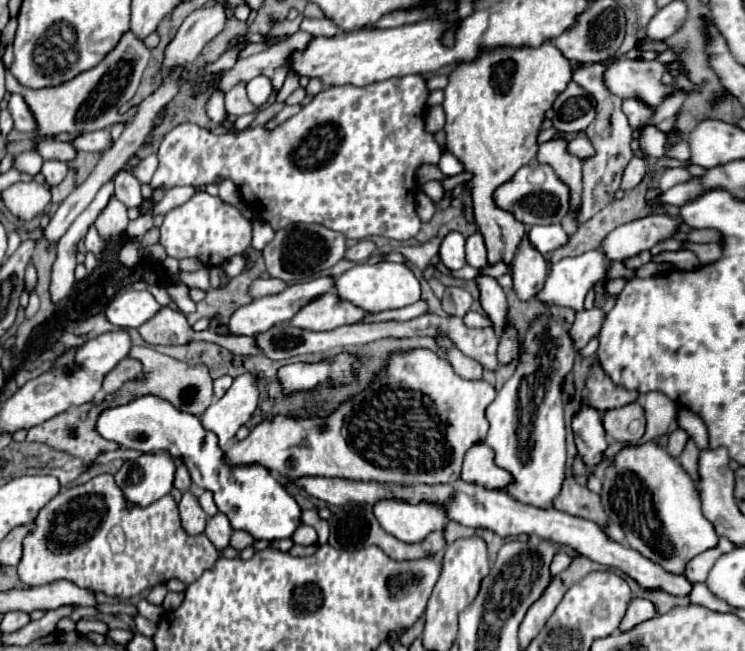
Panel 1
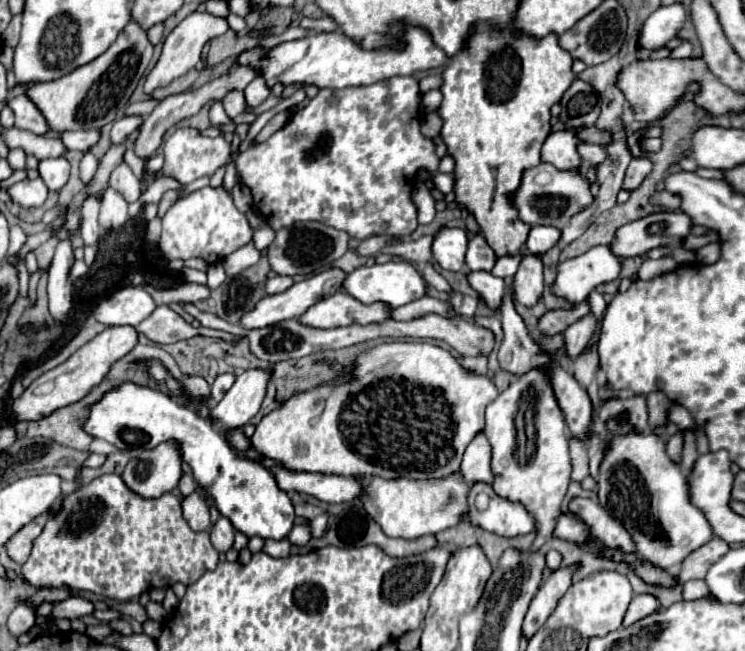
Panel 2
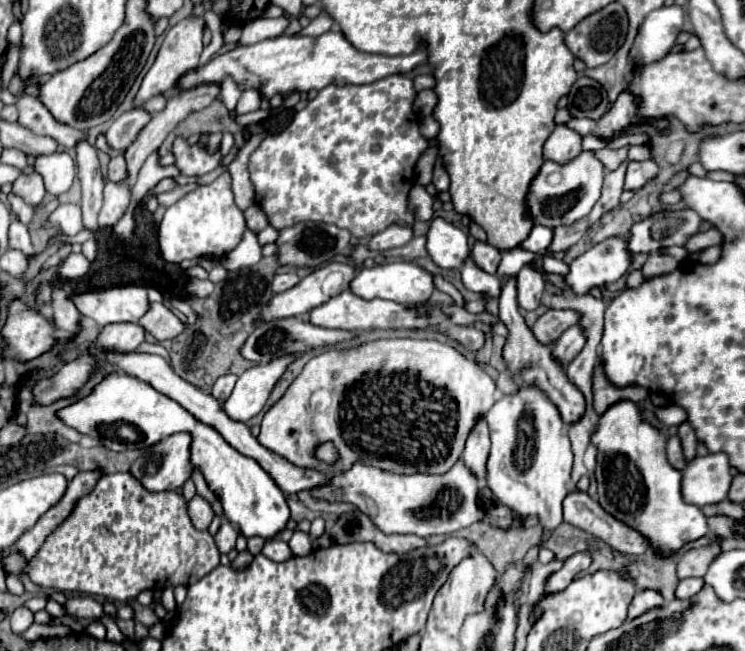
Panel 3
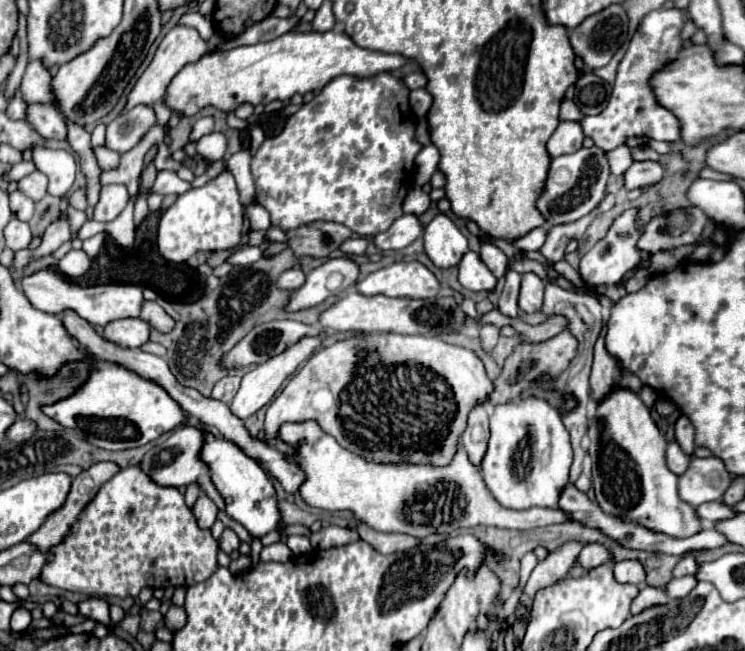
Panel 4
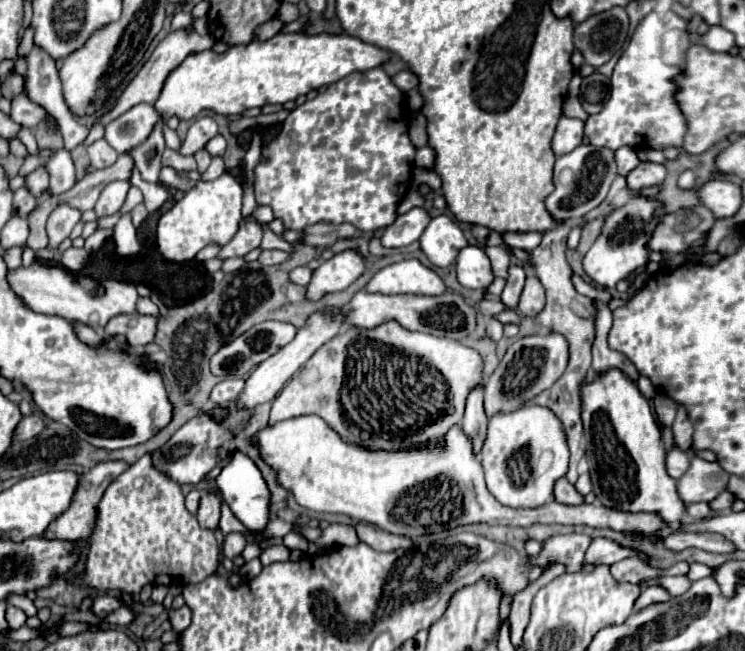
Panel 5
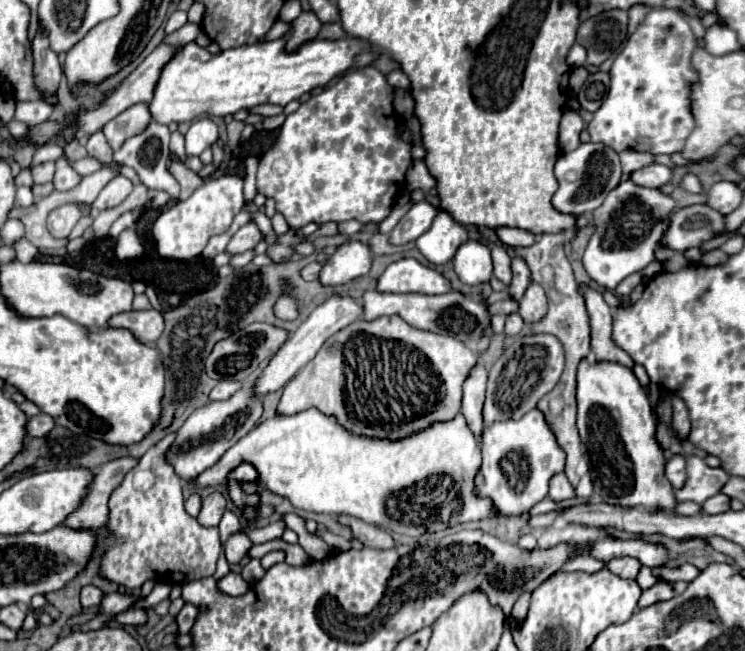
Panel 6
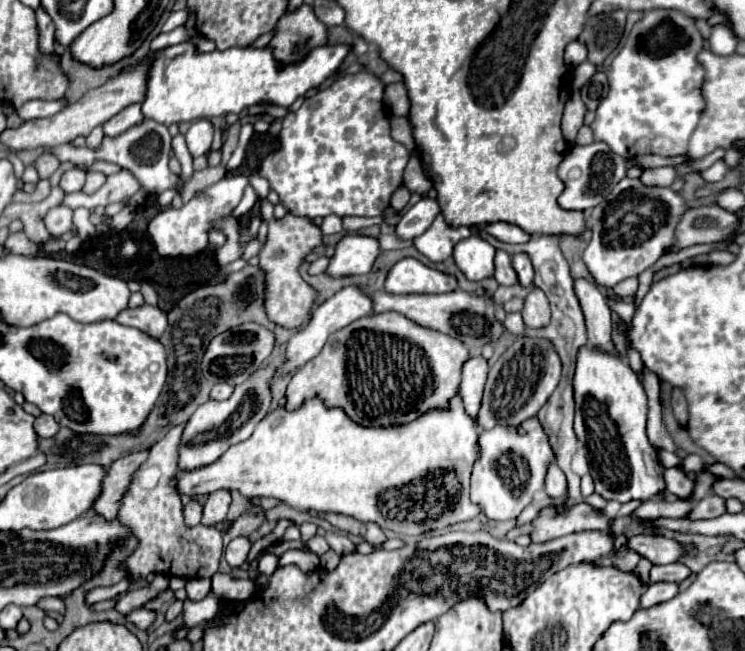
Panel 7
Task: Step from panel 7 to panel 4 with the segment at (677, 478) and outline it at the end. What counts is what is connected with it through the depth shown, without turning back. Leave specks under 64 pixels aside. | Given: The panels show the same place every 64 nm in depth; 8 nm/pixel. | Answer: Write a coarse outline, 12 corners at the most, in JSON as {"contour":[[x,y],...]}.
{"contour":[[676,442],[668,444],[668,468],[680,476],[686,472],[690,458]]}

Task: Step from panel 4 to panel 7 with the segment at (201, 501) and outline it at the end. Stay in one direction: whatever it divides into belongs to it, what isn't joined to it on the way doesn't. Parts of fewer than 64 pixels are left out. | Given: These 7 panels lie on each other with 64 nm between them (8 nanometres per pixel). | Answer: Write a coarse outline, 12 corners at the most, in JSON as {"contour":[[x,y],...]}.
{"contour":[[216,490],[204,504],[204,526],[226,518],[232,496]]}

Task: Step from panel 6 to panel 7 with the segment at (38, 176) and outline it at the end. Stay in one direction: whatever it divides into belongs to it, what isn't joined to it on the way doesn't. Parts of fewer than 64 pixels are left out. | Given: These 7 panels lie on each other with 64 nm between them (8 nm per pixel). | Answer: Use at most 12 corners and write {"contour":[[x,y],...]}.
{"contour":[[48,150],[36,160],[40,178],[50,178],[60,160]]}

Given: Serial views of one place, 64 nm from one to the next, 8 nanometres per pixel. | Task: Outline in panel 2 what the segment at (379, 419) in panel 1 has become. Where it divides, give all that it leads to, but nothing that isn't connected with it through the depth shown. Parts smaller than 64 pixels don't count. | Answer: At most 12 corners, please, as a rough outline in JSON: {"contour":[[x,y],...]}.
{"contour":[[384,342],[296,392],[246,458],[338,476],[458,472],[498,390]]}

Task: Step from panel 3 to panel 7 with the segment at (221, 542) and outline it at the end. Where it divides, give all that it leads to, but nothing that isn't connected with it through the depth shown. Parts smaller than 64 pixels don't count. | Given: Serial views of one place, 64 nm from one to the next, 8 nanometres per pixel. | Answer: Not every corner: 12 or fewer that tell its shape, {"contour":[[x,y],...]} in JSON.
{"contour":[[240,536],[228,544],[224,558],[230,568],[248,560],[250,540]]}

